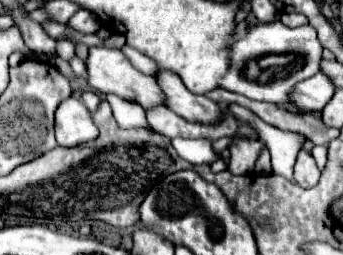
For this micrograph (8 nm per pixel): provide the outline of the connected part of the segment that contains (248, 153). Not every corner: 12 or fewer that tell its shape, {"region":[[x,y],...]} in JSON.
{"region":[[236,140],[227,168],[234,175],[251,174],[264,144]]}

